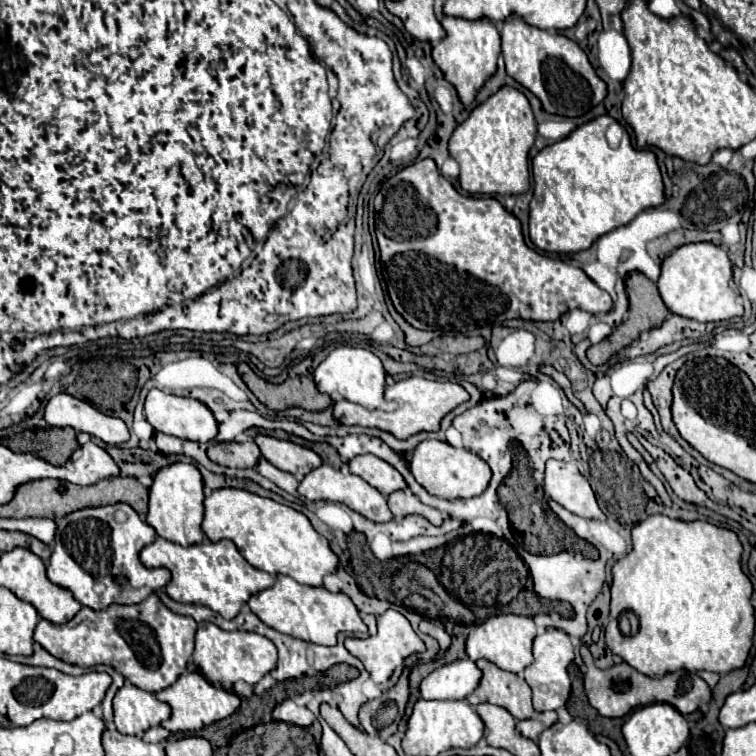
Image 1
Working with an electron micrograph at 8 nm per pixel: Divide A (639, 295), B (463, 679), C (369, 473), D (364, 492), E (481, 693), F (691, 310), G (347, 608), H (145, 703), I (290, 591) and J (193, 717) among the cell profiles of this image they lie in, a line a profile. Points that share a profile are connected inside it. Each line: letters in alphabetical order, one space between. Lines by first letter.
A
B
C
D
E
F
G I
H
J

